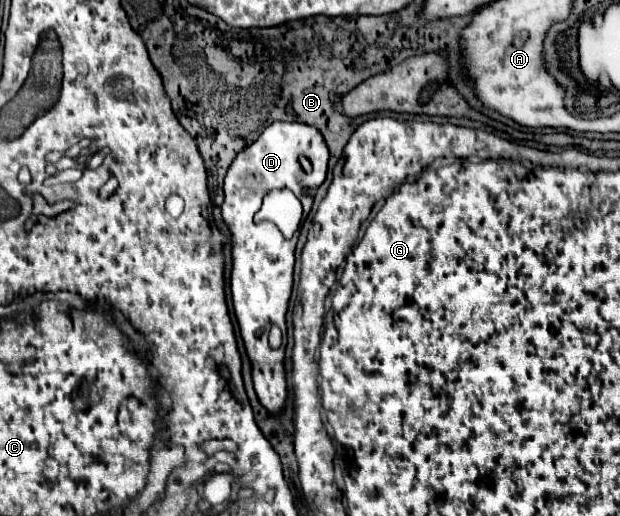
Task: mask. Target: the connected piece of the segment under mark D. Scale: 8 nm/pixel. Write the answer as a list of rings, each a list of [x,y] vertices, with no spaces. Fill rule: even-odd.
[[[271,123],[261,137],[241,151],[225,177],[225,203],[223,203],[223,219],[233,233],[233,273],[231,273],[231,293],[233,307],[239,321],[241,337],[247,349],[247,357],[253,369],[255,393],[261,405],[279,415],[287,403],[287,381],[285,381],[285,346],[287,344],[286,313],[293,287],[293,263],[295,263],[295,243],[297,235],[291,239],[283,239],[277,226],[270,221],[255,223],[254,215],[261,207],[263,197],[271,189],[287,187],[291,189],[299,201],[303,203],[303,211],[309,213],[313,205],[313,197],[317,187],[325,181],[327,175],[329,151],[321,137],[321,133],[305,123]],[[271,325],[277,325],[282,332],[282,345],[273,351],[267,343]]]

